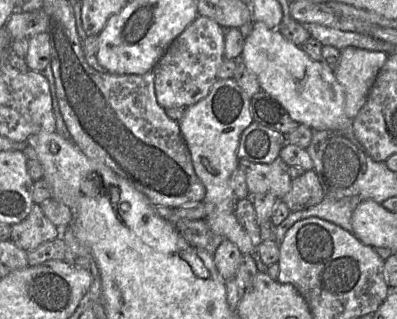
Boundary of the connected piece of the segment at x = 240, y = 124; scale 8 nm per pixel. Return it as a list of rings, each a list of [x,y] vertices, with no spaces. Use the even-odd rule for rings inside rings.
[[[234,78],[217,79],[206,97],[185,108],[179,125],[190,151],[194,171],[206,189],[203,202],[208,206],[208,215],[205,221],[215,234],[236,244],[241,254],[252,256],[258,246],[254,245],[235,215],[238,199],[231,186],[231,175],[239,166],[237,150],[241,134],[253,122],[250,100]]]

